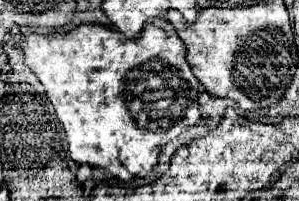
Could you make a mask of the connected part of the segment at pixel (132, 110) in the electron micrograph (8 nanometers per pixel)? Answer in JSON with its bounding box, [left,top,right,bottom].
[23,17,201,181]

